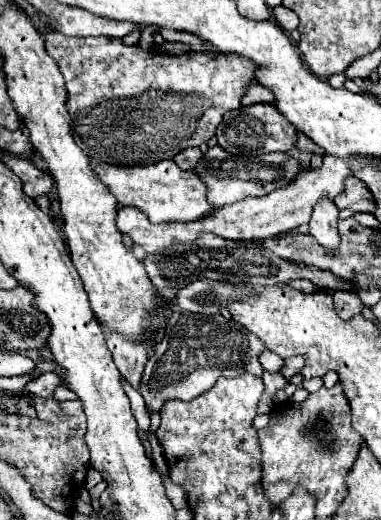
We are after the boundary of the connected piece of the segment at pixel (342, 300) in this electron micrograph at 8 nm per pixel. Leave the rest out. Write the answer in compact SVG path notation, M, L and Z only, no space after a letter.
M334 291L332 297L334 297L334 309L342 319L350 319L352 315L360 313L364 307L356 291Z

